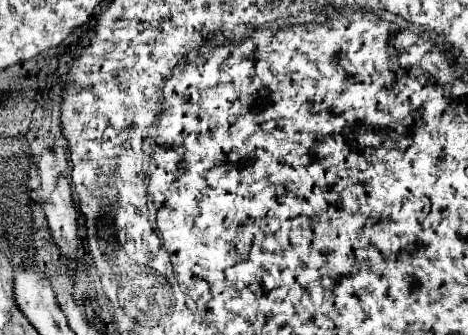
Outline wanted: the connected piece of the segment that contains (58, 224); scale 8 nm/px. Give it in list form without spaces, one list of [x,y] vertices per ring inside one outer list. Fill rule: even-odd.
[[[66,177],[56,179],[56,187],[48,195],[48,199],[40,201],[44,215],[48,219],[50,231],[54,241],[58,243],[60,251],[74,259],[76,247],[78,247],[78,235],[76,235],[76,207],[72,203],[70,185]]]

